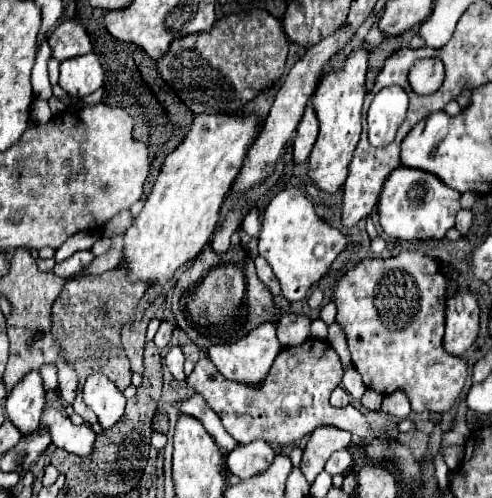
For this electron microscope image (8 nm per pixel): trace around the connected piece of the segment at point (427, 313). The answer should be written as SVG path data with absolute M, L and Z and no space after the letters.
M402 252L394 258L364 258L360 262L356 262L354 266L346 268L344 274L338 276L336 280L336 286L334 286L334 292L330 296L330 300L336 304L338 308L338 314L336 314L336 322L342 326L344 334L346 334L346 342L348 342L348 350L352 354L352 364L354 368L360 372L364 384L370 388L370 390L376 390L380 394L394 394L396 390L404 392L410 400L410 406L412 406L412 412L424 412L424 410L430 410L430 412L448 412L456 406L458 402L458 396L466 384L466 378L468 378L468 360L464 356L452 356L444 350L444 344L442 344L442 336L444 336L444 312L446 312L446 278L442 274L442 262L436 260L436 258L430 258L426 254L420 254L420 252Z

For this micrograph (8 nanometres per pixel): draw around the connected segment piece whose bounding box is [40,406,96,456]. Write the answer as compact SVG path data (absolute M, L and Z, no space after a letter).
M44 406L40 428L48 430L52 446L78 456L90 454L92 444L96 440L96 434L90 430L90 426L72 424L72 420L56 406Z

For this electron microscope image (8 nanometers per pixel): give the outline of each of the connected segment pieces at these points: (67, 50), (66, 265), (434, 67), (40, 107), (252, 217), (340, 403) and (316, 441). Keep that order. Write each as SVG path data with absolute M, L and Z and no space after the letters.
M66 20L62 22L50 36L48 44L52 48L52 58L56 60L68 60L82 54L88 54L92 50L90 38L86 34L86 28L78 20Z
M90 250L74 252L74 254L72 254L70 258L66 258L64 262L56 262L54 274L56 274L56 276L62 276L62 278L74 276L74 274L78 274L82 268L86 268L86 264L90 264L90 260L94 260L94 254L92 254Z
M436 57L417 60L409 70L408 80L410 80L410 86L414 88L414 92L432 94L444 82L442 60Z
M36 100L34 102L34 106L32 106L32 118L36 122L40 122L40 124L46 124L52 118L52 112L50 112L46 100Z
M252 208L246 214L246 218L242 222L242 230L244 230L246 236L256 236L258 234L258 230L260 230L260 212L258 212L258 208Z
M338 386L338 388L332 392L332 396L330 396L330 404L336 406L336 408L344 408L344 406L348 406L348 404L350 404L350 396L348 396L348 392L346 392L344 388Z
M322 426L318 428L306 448L300 462L300 470L306 476L308 482L314 482L314 478L324 470L324 462L337 450L350 446L350 432L338 430L334 426Z

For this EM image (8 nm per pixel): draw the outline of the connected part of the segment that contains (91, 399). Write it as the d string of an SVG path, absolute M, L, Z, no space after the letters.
M102 374L90 376L84 384L82 394L84 402L98 416L98 424L102 426L102 430L108 430L124 416L126 398L122 392L118 392L118 388L114 388L110 380L106 380L106 376Z

